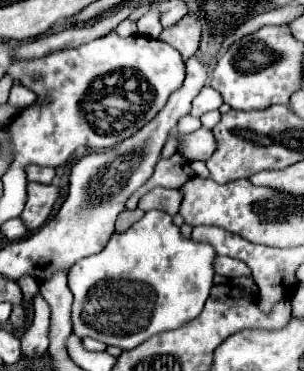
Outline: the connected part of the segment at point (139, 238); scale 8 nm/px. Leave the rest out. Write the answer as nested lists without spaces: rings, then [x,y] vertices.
[[[147,211],[143,219],[133,223],[125,233],[113,233],[103,251],[89,255],[71,267],[69,287],[75,295],[71,317],[75,335],[81,339],[93,337],[121,349],[133,349],[157,333],[177,329],[201,313],[213,287],[213,259],[215,249],[205,243],[183,239],[179,227],[171,221],[171,215],[165,211]]]

